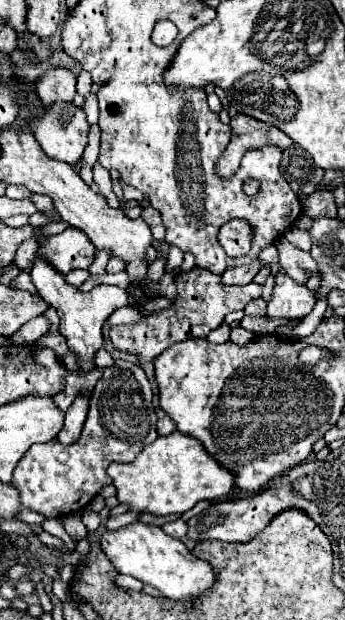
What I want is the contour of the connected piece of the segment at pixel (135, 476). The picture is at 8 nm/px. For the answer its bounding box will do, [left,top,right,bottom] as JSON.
[108,432,234,514]

